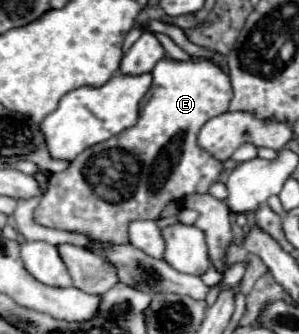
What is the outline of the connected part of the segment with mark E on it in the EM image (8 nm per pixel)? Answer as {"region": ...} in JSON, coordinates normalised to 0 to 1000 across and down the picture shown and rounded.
{"region":[[[542,177],[522,189],[522,201],[508,207],[508,260],[495,272],[495,284],[482,290],[475,302],[475,320],[468,320],[468,350],[462,350],[462,368],[435,386],[415,386],[408,398],[328,428],[328,434],[308,434],[301,446],[281,446],[247,482],[234,482],[227,506],[207,512],[207,518],[174,518],[167,524],[167,548],[161,548],[161,566],[147,578],[147,590],[134,596],[120,632],[114,632],[114,662],[147,674],[147,680],[181,680],[181,686],[214,686],[214,692],[247,692],[247,698],[274,698],[274,704],[294,704],[308,716],[328,716],[328,722],[355,722],[355,728],[388,728],[388,734],[408,734],[408,728],[428,728],[428,674],[435,662],[462,662],[462,656],[522,656],[535,644],[535,632],[575,608],[575,602],[609,602],[609,590],[635,584],[635,578],[689,578],[702,566],[709,548],[729,542],[736,518],[742,518],[742,488],[722,476],[722,470],[702,470],[702,458],[689,458],[662,428],[656,428],[656,410],[662,410],[662,392],[669,380],[709,356],[716,344],[736,344],[763,326],[769,314],[769,296],[776,296],[776,254],[769,254],[769,231],[722,195],[709,195],[702,183],[689,177],[635,177],[635,183],[582,183],[582,177]]]}

